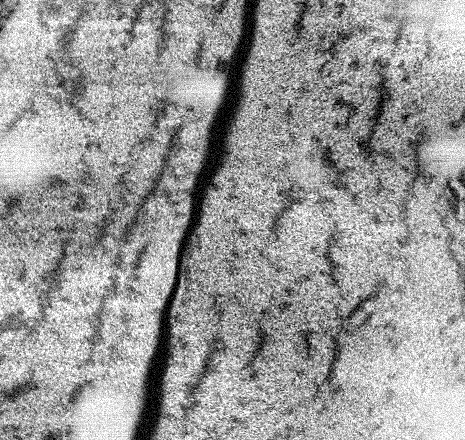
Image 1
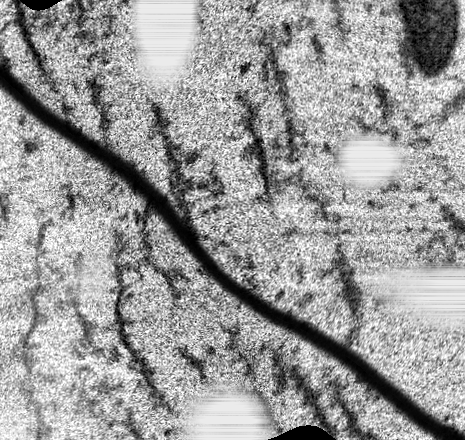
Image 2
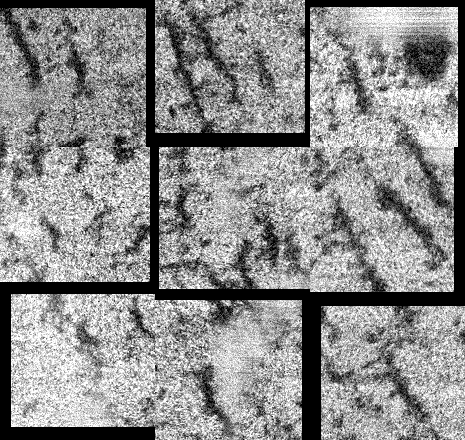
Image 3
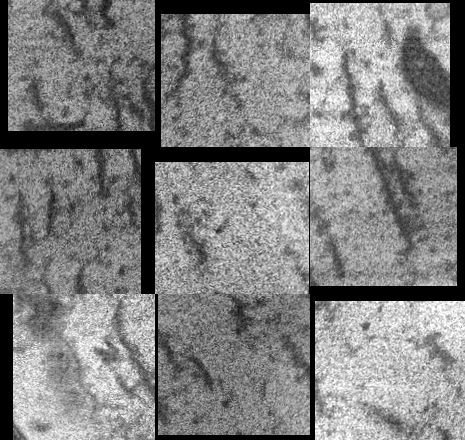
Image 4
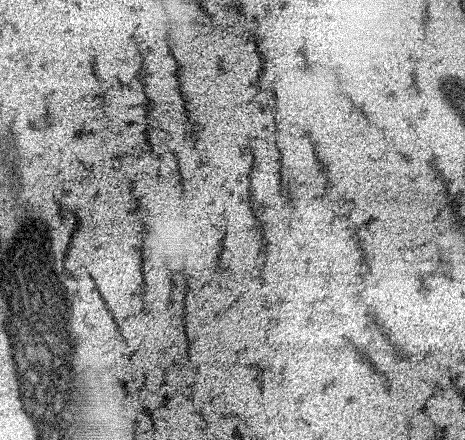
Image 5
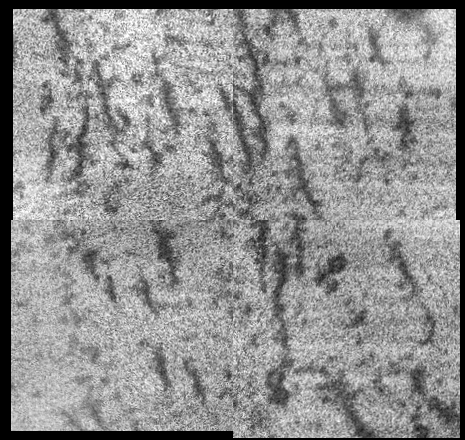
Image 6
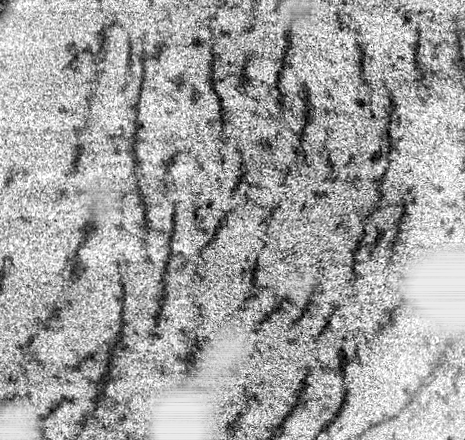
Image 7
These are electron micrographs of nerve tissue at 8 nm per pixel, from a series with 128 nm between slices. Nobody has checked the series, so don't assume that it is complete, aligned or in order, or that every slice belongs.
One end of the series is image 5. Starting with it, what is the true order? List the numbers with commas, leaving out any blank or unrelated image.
5, 4, 3, 2, 6, 1, 7

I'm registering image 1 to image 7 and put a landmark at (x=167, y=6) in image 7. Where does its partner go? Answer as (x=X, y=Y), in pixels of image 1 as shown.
(x=188, y=14)

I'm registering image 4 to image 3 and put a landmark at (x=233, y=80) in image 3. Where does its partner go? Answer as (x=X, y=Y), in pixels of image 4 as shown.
(x=245, y=106)

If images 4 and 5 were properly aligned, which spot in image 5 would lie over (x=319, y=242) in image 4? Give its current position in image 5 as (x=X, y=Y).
(x=324, y=239)

